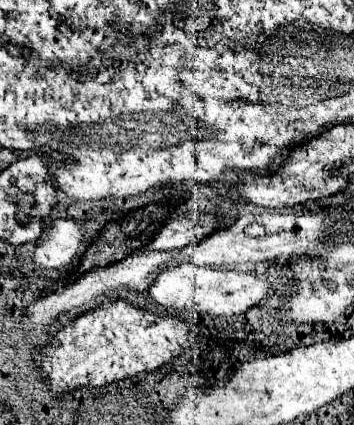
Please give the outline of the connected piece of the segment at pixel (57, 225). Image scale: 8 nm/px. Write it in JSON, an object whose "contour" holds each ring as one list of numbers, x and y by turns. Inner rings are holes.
{"contour":[[74,219,52,221,48,237,36,245,32,261,38,269,68,267,74,261,76,249,84,239,84,227]]}

